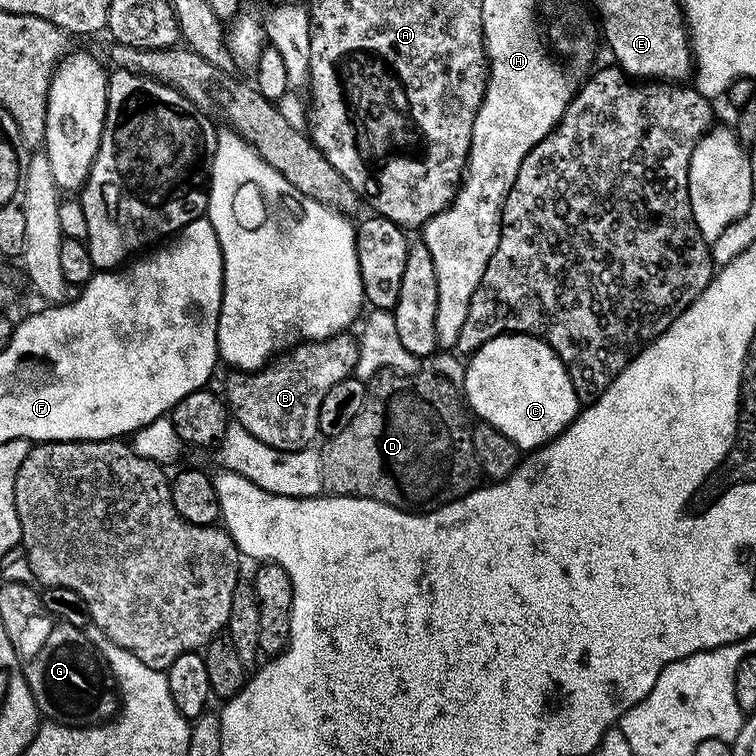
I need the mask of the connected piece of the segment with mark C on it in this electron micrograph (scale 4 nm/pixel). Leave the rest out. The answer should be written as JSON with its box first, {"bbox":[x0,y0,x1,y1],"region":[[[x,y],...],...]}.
{"bbox":[462,336,582,450],"region":[[[495,336],[467,357],[464,368],[462,395],[471,415],[506,434],[521,450],[535,450],[549,444],[572,424],[582,407],[574,394],[568,367],[538,336]]]}

